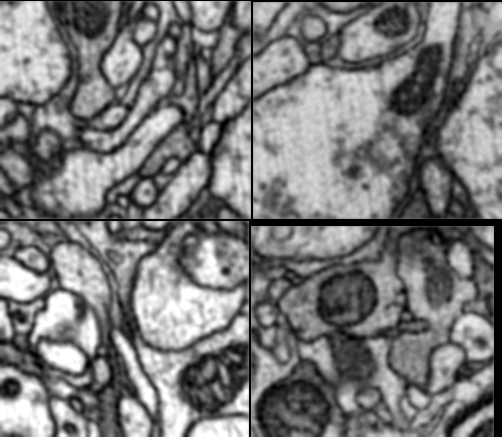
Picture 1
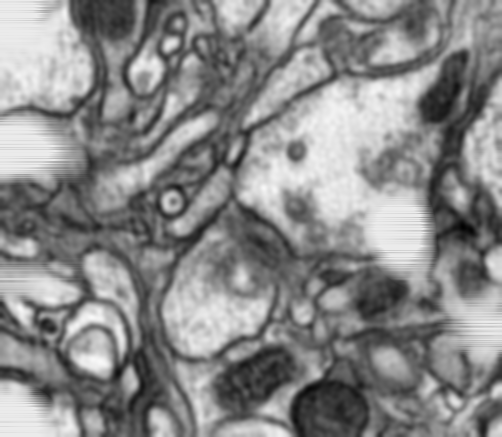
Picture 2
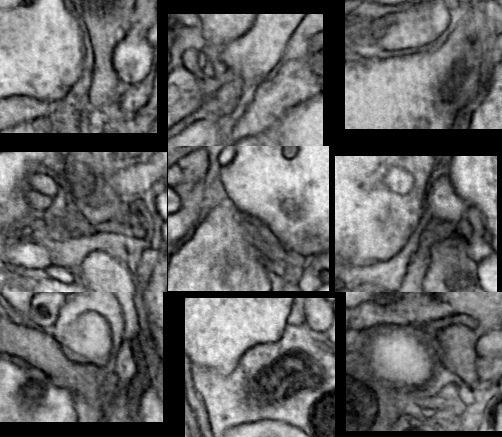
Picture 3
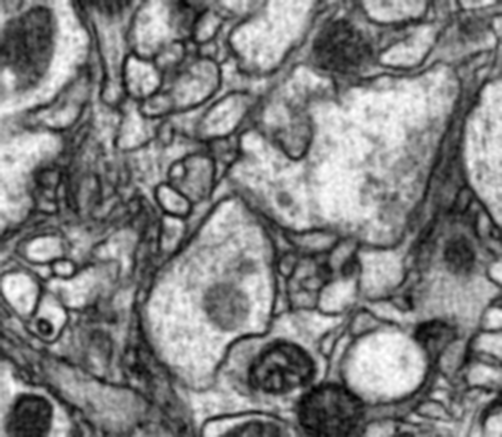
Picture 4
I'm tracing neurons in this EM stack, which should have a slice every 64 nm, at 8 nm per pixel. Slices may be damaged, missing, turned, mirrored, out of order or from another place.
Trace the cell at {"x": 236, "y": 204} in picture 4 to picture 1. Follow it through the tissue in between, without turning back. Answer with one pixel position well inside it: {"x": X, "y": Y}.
{"x": 173, "y": 312}

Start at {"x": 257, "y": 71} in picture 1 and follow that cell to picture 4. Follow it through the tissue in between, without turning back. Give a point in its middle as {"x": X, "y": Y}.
{"x": 283, "y": 119}

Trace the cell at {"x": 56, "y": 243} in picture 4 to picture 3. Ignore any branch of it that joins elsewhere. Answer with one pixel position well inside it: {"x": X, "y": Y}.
{"x": 27, "y": 255}

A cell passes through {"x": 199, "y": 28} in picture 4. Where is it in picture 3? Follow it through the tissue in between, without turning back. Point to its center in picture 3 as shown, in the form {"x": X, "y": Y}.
{"x": 191, "y": 58}

